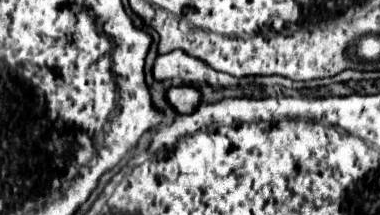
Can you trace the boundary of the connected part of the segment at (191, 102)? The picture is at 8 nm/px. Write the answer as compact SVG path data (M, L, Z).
M181 85L181 87L171 87L167 91L167 99L169 103L175 107L177 113L185 115L185 113L193 113L199 103L201 103L201 91L189 85Z

